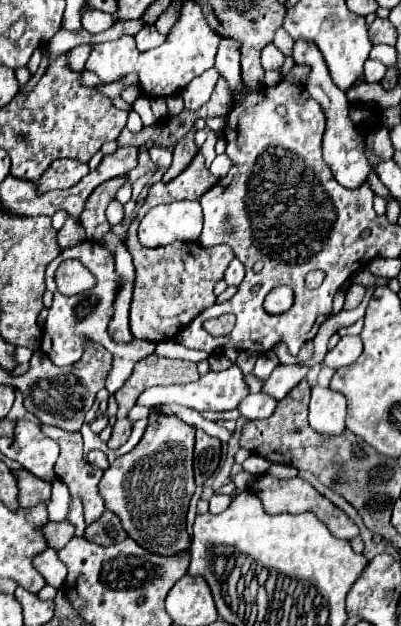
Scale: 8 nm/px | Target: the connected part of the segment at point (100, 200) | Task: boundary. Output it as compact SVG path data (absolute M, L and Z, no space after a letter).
M127 175L109 179L107 183L101 183L99 187L95 187L95 191L89 195L85 203L85 211L81 213L81 219L79 219L79 223L87 231L89 241L101 241L101 237L111 229L111 225L105 219L105 209L127 181L129 181Z

